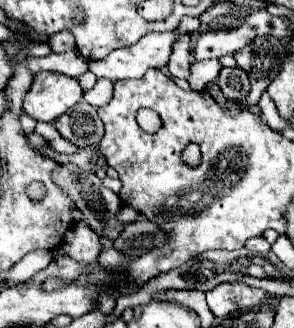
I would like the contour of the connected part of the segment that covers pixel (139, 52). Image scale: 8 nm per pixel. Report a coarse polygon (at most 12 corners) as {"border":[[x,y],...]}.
{"border":[[185,16],[171,32],[151,32],[131,48],[89,62],[97,78],[141,78],[165,70],[179,36],[199,18]]}

